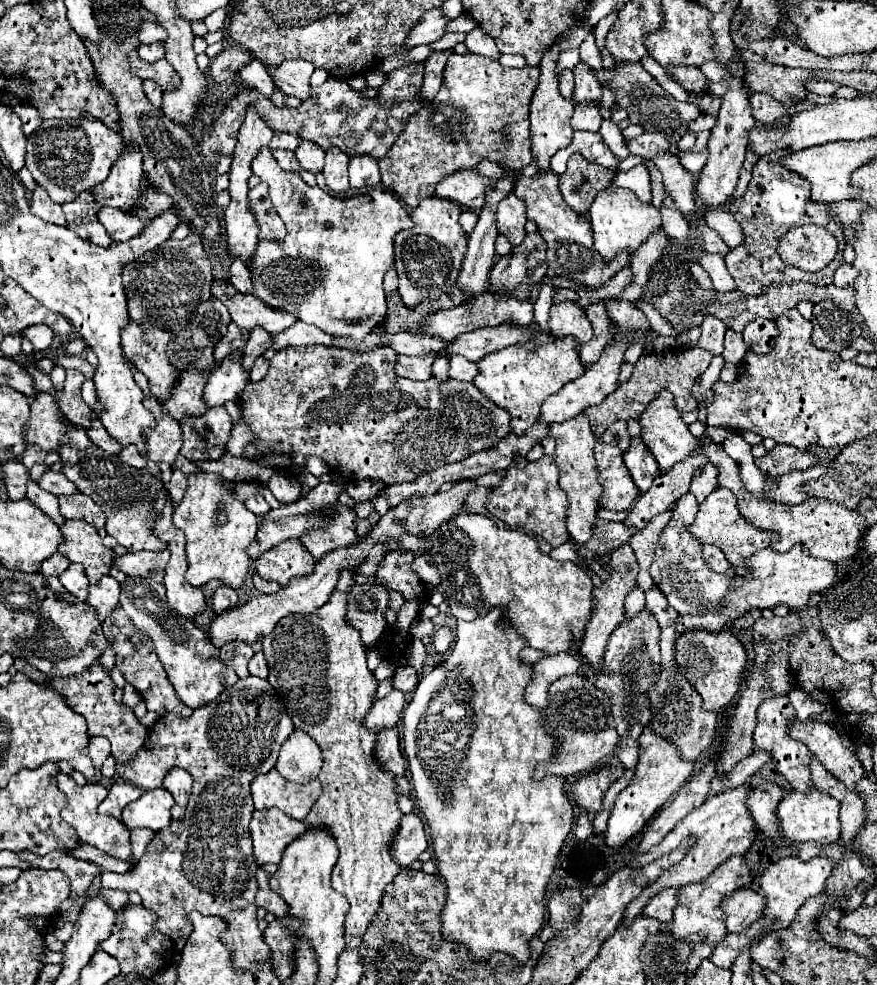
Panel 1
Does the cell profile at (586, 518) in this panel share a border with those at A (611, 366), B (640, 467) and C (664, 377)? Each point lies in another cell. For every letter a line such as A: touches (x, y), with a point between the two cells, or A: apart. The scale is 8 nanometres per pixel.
A: touches (567, 419)
B: apart
C: touches (589, 424)

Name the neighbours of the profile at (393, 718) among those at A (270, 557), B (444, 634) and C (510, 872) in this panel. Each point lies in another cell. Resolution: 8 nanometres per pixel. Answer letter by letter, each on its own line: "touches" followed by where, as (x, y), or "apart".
A: apart
B: apart
C: touches (404, 709)

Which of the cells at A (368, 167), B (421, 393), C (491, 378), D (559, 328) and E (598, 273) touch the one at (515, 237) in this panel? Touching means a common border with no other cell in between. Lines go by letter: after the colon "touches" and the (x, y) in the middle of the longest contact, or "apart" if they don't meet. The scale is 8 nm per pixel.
A: apart
B: apart
C: apart
D: apart
E: touches (523, 201)

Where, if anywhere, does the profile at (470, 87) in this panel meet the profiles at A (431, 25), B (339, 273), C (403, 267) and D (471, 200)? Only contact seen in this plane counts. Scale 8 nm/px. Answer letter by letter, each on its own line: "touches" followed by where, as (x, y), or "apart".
A: apart
B: touches (396, 195)
C: touches (421, 200)
D: touches (448, 175)

